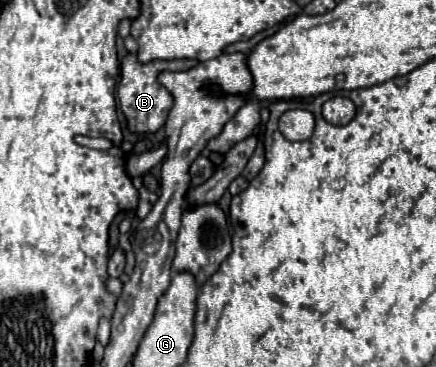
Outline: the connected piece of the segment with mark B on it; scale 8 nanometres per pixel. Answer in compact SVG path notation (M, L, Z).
M124 59L124 73L120 77L120 85L118 85L118 99L120 99L120 107L128 119L128 127L132 133L156 133L160 127L164 127L166 115L172 107L172 95L168 93L166 87L162 87L156 79L156 75L160 71L182 71L182 69L190 69L196 65L196 61L186 61L186 59L178 59L178 61L150 61L146 65L138 63L136 59Z

